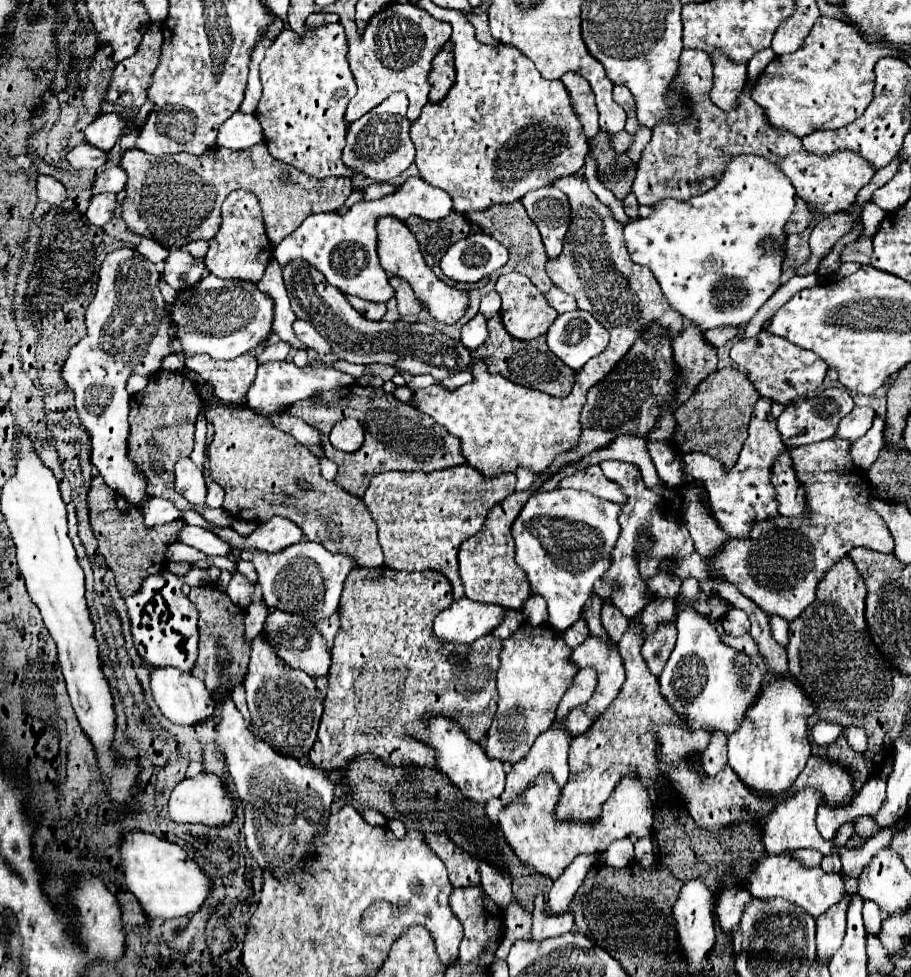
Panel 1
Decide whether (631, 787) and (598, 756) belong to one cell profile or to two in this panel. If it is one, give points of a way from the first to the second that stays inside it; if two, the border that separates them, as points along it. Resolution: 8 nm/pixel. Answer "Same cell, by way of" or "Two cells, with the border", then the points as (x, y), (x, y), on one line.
Two cells, with the border (589, 823), (600, 820), (605, 802), (619, 785), (619, 782), (625, 776), (630, 775), (637, 777), (642, 781), (643, 786), (646, 786), (655, 812)

